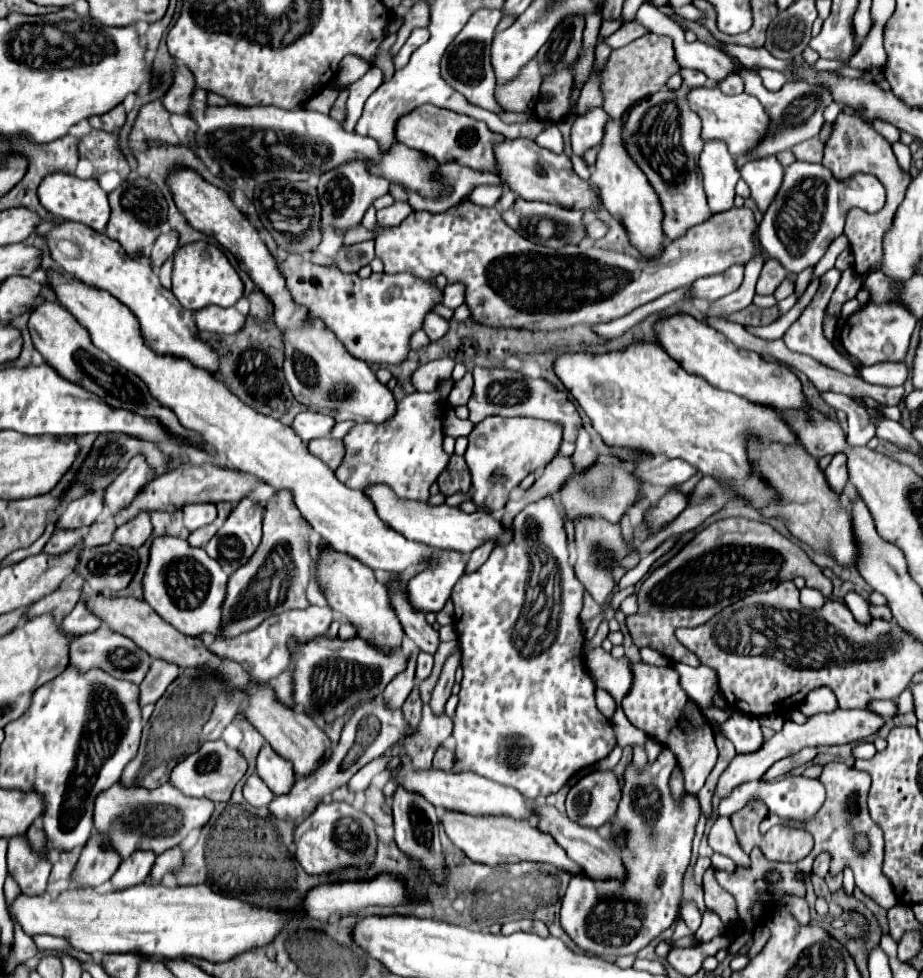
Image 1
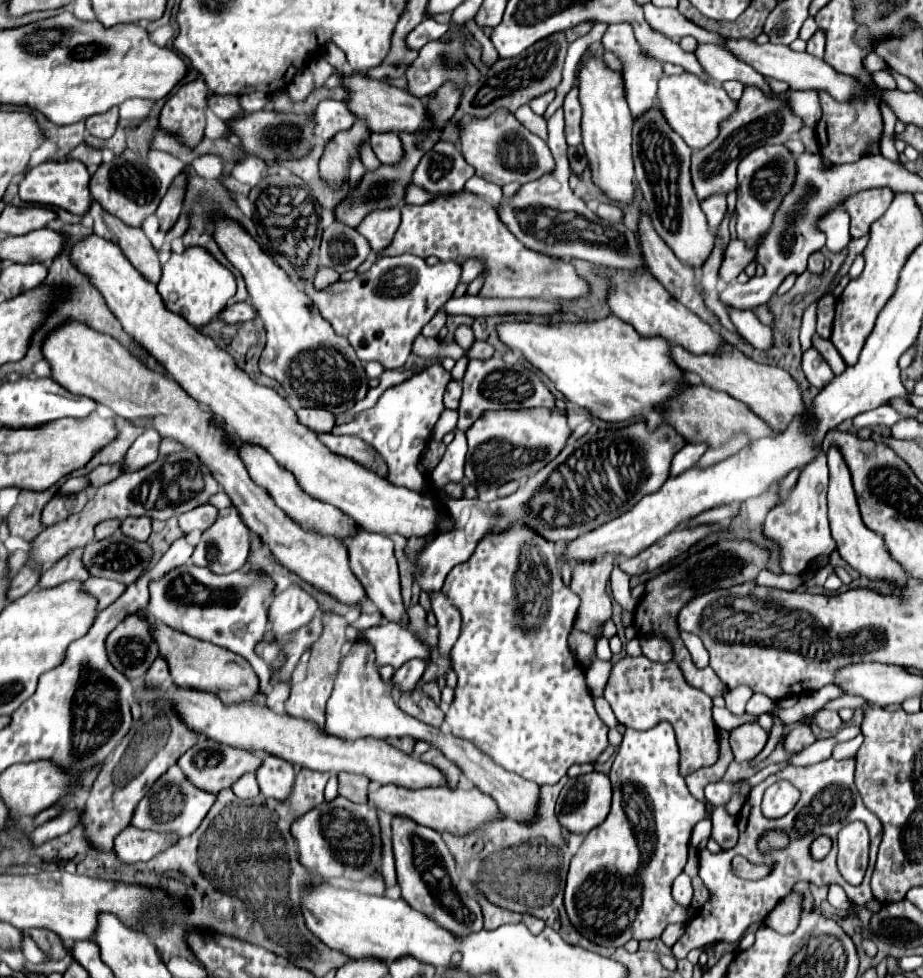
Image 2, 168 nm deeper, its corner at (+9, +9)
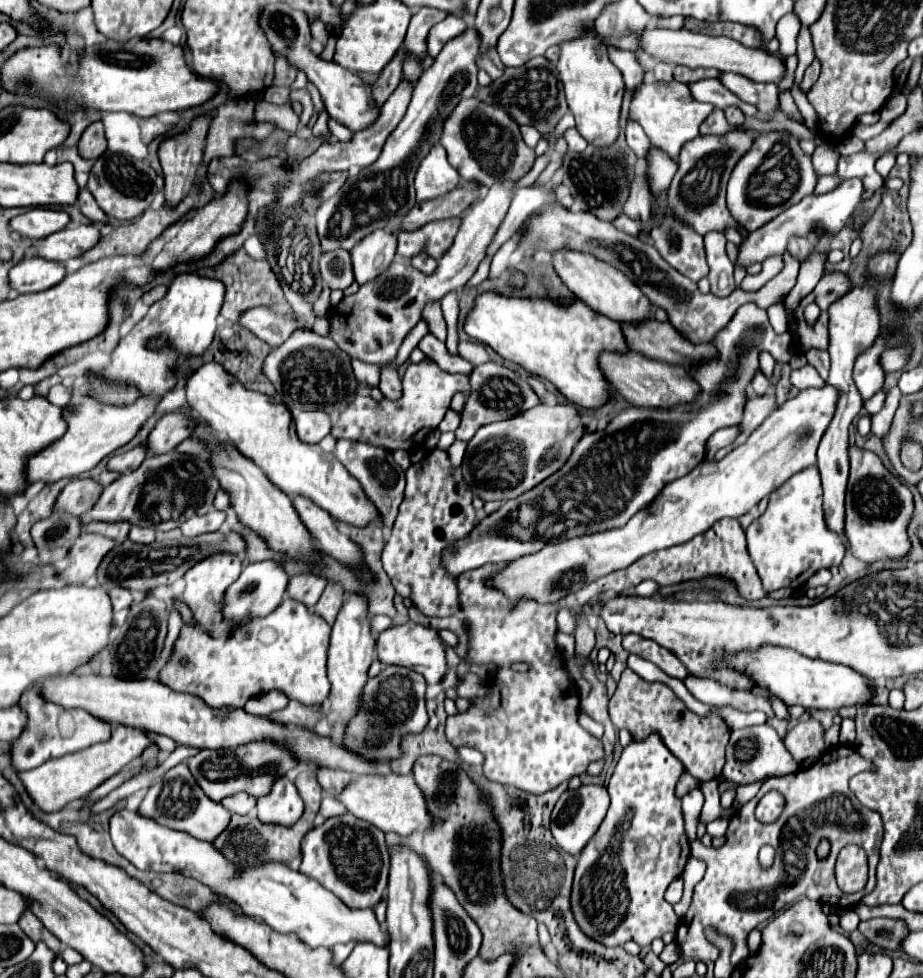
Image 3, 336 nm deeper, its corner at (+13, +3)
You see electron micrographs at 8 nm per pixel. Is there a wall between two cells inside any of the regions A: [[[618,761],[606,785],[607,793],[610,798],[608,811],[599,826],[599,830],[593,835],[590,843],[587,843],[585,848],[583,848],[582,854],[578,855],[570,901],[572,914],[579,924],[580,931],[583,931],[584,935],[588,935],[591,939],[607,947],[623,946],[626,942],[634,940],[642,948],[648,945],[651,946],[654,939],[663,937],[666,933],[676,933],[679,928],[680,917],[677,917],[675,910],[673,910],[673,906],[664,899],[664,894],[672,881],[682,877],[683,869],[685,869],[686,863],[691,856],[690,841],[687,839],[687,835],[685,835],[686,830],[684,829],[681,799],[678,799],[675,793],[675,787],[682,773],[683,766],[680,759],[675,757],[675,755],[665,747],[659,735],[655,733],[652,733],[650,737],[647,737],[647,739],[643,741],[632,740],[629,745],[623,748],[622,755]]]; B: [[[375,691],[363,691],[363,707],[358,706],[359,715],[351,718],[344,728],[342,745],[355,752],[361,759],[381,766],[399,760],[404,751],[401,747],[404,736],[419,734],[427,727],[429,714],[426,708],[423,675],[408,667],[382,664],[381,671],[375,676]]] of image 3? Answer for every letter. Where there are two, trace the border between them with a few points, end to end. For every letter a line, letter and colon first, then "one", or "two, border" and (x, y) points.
A: one
B: one

